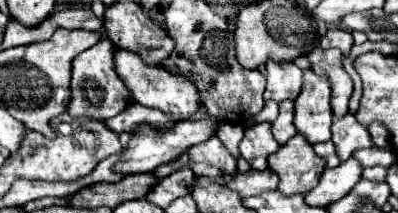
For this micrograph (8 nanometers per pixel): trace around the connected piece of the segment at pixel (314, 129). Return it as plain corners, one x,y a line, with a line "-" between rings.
303,72
303,90
295,100
295,128
307,138
309,144
331,140
333,112
329,104
331,88
327,78

